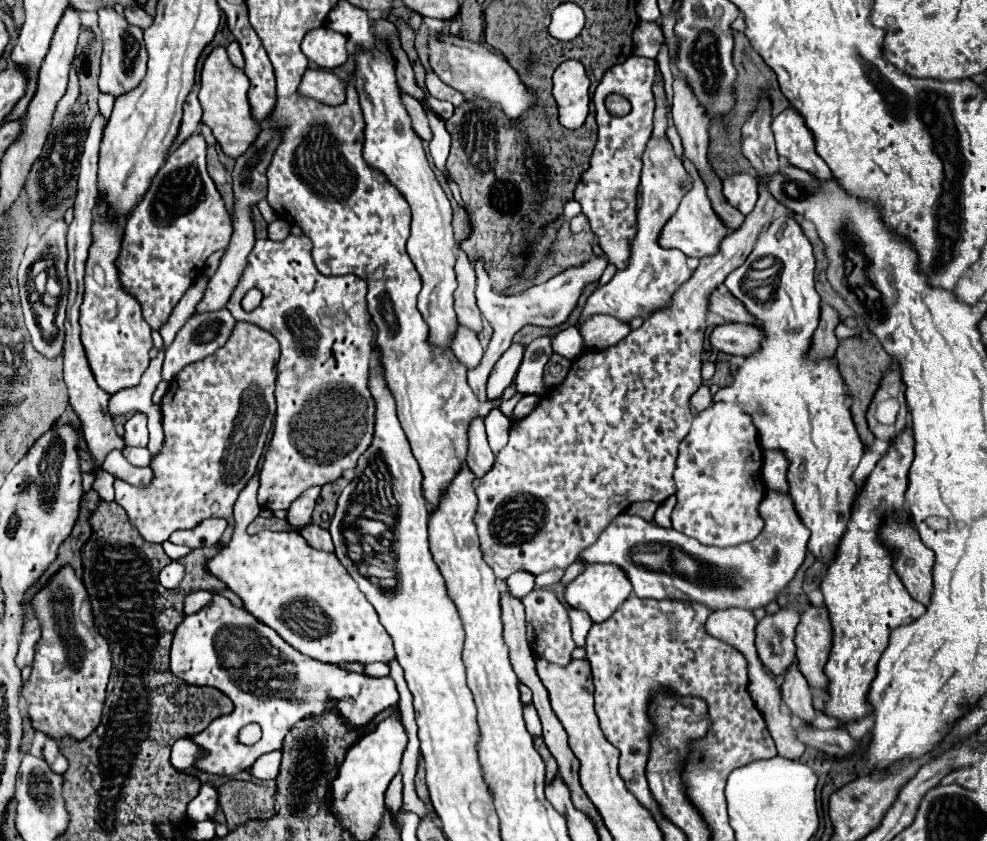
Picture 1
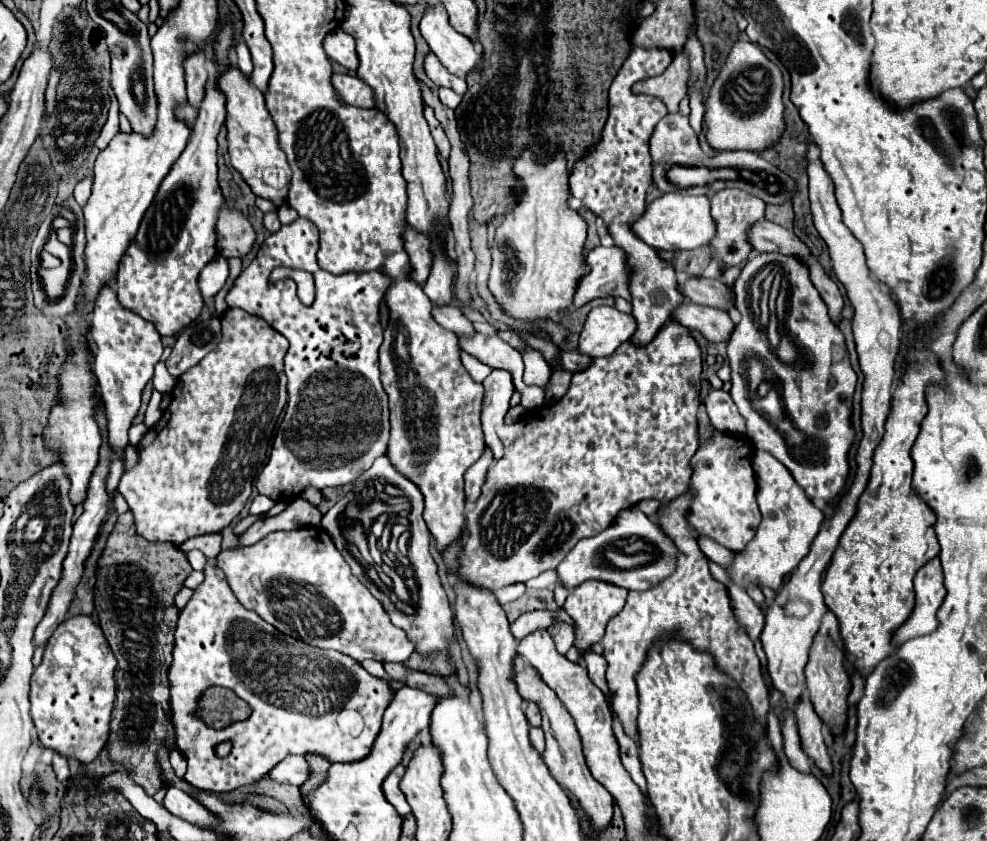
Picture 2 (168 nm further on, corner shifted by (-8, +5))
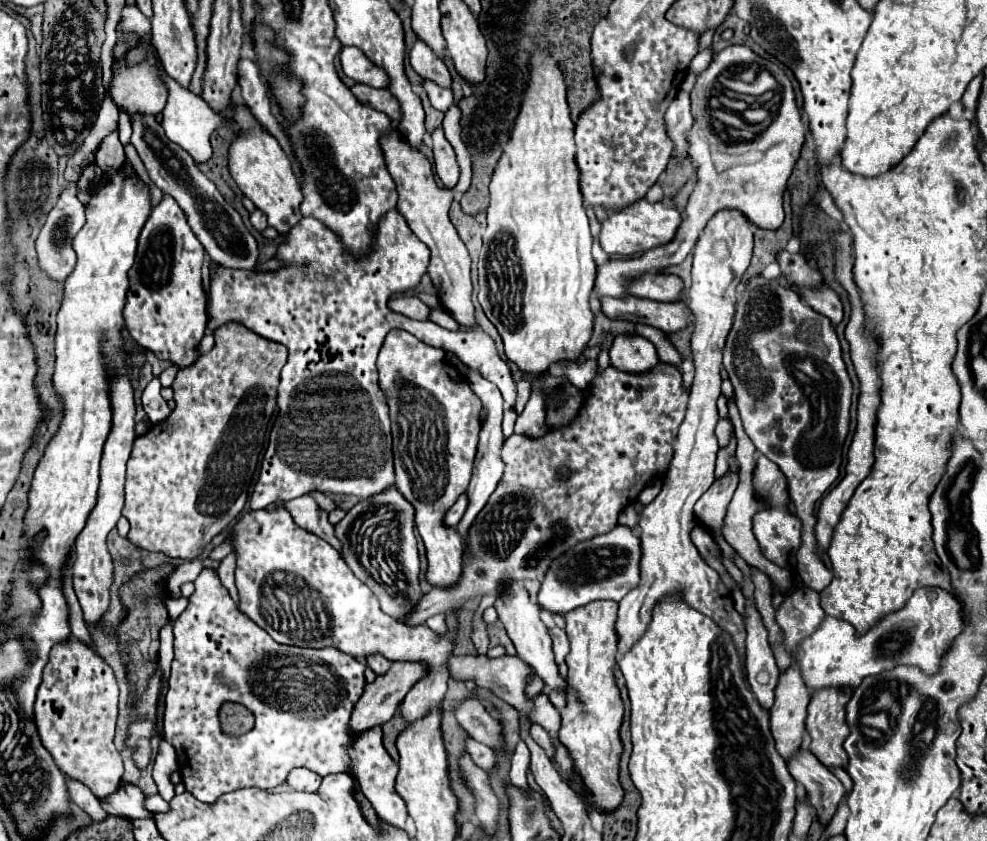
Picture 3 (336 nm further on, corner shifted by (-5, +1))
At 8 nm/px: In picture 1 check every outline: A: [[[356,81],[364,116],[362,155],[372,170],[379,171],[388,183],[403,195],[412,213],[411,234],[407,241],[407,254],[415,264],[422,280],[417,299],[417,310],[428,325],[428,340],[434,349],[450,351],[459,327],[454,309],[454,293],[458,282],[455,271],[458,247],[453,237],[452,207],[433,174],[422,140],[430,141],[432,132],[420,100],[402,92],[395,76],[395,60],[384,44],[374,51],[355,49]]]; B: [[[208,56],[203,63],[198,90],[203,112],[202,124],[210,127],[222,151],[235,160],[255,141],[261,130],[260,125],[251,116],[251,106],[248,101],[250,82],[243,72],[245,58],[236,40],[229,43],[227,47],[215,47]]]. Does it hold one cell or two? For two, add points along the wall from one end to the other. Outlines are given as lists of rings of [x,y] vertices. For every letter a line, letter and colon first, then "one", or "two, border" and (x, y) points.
A: two, border (401, 91), (399, 98), (411, 119), (412, 129), (421, 140)
B: two, border (226, 47), (225, 50), (228, 58), (238, 68), (242, 69)

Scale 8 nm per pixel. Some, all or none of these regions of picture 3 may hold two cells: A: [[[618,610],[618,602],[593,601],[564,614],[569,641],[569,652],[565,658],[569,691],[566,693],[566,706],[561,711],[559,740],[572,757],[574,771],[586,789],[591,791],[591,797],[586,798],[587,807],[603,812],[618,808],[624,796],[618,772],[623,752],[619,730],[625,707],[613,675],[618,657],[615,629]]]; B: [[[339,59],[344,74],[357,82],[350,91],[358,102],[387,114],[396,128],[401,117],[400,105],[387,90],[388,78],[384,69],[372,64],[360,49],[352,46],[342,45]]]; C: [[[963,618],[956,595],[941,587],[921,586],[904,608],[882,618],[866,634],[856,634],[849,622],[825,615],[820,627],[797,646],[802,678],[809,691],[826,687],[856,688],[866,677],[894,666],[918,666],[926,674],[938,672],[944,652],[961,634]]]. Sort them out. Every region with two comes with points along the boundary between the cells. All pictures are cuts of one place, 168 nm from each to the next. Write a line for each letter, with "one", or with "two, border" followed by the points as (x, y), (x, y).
A: one
B: two, border (357, 83), (367, 83), (373, 87), (384, 87), (386, 89)
C: one

